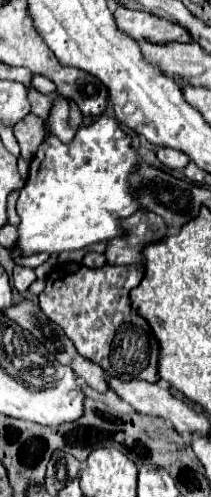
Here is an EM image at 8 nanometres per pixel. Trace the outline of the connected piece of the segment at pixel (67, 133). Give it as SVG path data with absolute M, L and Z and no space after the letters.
M58 98L54 102L54 108L50 112L50 132L56 134L64 144L68 144L76 134L76 128L68 126L68 102L64 98Z

